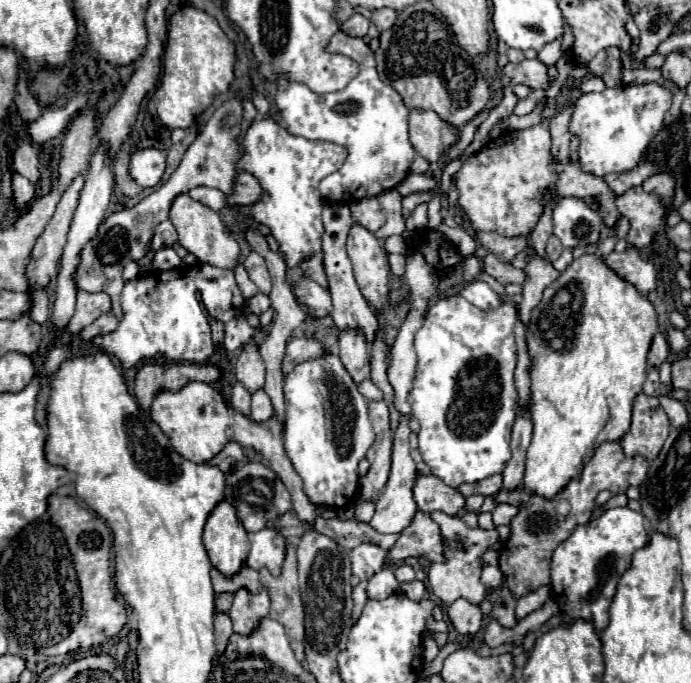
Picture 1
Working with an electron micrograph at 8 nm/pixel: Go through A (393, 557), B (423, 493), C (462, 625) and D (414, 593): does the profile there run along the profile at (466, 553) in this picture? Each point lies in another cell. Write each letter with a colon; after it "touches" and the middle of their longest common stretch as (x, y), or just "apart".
A: touches (442, 539)
B: touches (444, 512)
C: touches (464, 599)
D: touches (432, 592)

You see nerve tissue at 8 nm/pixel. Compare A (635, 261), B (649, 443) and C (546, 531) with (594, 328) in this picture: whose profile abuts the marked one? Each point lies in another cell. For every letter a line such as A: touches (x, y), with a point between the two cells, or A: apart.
A: touches (623, 278)
B: touches (630, 416)
C: touches (579, 473)

